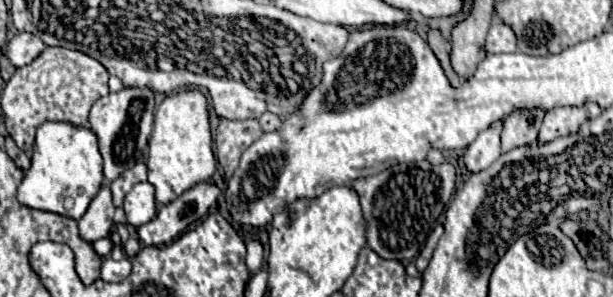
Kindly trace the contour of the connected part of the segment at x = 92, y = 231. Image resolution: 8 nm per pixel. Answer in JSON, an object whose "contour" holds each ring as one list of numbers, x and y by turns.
{"contour":[[103,183,99,193,93,197,91,205,87,207,85,215,79,219,81,237,89,243,101,237,109,237,109,231,113,227,113,213,115,205,111,201,111,189]]}

